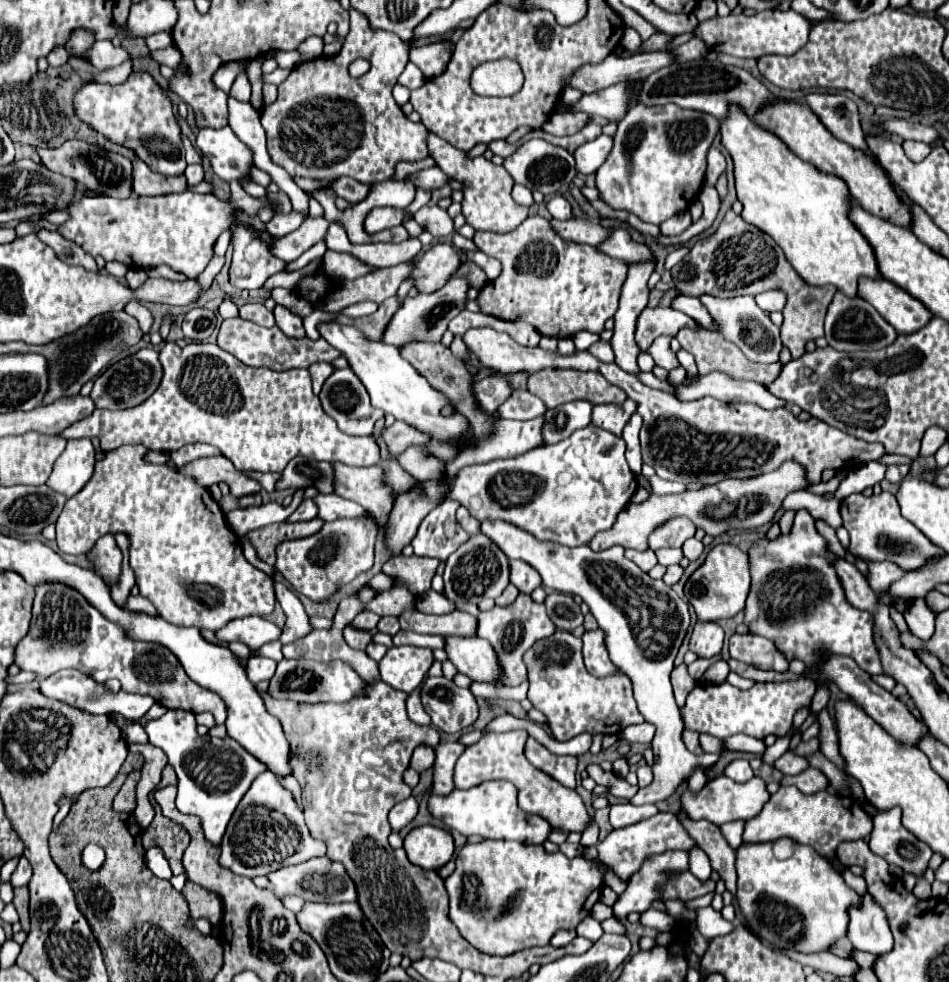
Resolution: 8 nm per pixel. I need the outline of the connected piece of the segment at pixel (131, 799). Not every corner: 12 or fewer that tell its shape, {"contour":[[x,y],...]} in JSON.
{"contour":[[137,771],[129,773],[115,795],[113,809],[135,803]]}

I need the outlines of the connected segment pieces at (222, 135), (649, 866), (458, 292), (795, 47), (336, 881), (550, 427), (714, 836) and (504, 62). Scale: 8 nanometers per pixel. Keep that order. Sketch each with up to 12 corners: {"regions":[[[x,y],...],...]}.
{"regions":[[[229,125],[199,129],[195,145],[225,181],[253,165]],[[687,853],[649,857],[633,873],[613,915],[649,909],[667,871],[685,871]],[[465,279],[405,297],[385,327],[401,349],[439,343],[465,309]],[[793,9],[715,17],[709,49],[759,59],[793,55],[813,23]],[[327,857],[269,873],[277,897],[357,899],[345,867]],[[571,401],[549,409],[543,441],[557,443],[589,425],[593,405]],[[675,811],[707,853],[711,867],[735,893],[735,849],[721,829]],[[481,63],[471,75],[479,95],[509,97],[523,85],[519,63]]]}

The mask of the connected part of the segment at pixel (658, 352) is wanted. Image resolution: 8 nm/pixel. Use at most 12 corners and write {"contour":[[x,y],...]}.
{"contour":[[659,337],[647,353],[667,371],[679,367],[671,337]]}

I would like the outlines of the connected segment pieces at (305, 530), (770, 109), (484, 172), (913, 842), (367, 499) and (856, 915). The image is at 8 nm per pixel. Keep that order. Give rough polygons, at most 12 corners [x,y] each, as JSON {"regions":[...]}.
{"regions":[[[319,517],[303,523],[275,523],[249,531],[257,557],[275,563],[275,547],[321,529]],[[805,103],[765,105],[755,123],[799,159],[841,177],[871,215],[913,213],[869,153],[837,141]],[[429,133],[429,155],[463,183],[463,217],[477,231],[507,233],[527,219],[513,181]],[[899,807],[873,815],[869,847],[905,873],[933,851],[901,825]],[[331,465],[335,493],[385,527],[393,491],[383,467]],[[867,893],[849,911],[853,949],[883,955],[893,949],[883,909]]]}

